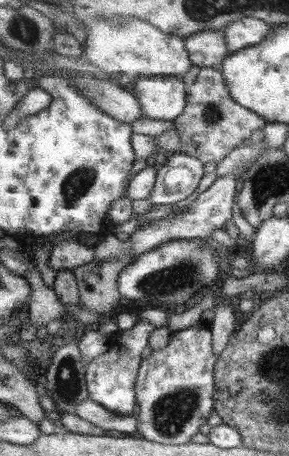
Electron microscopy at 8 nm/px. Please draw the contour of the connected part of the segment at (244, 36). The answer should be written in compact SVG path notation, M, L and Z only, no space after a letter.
M243 18L232 22L223 32L228 40L230 52L234 53L261 44L270 33L270 27L263 20Z

